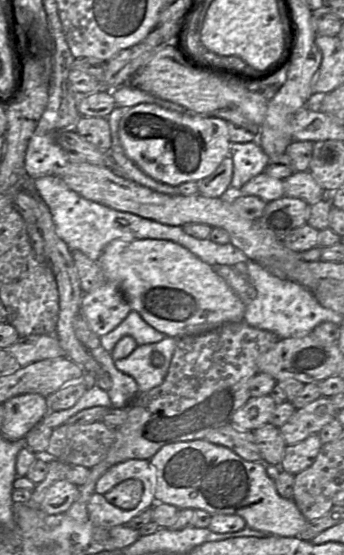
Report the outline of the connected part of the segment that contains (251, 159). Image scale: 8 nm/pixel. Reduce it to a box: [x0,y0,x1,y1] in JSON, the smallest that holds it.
[229,141,270,194]

